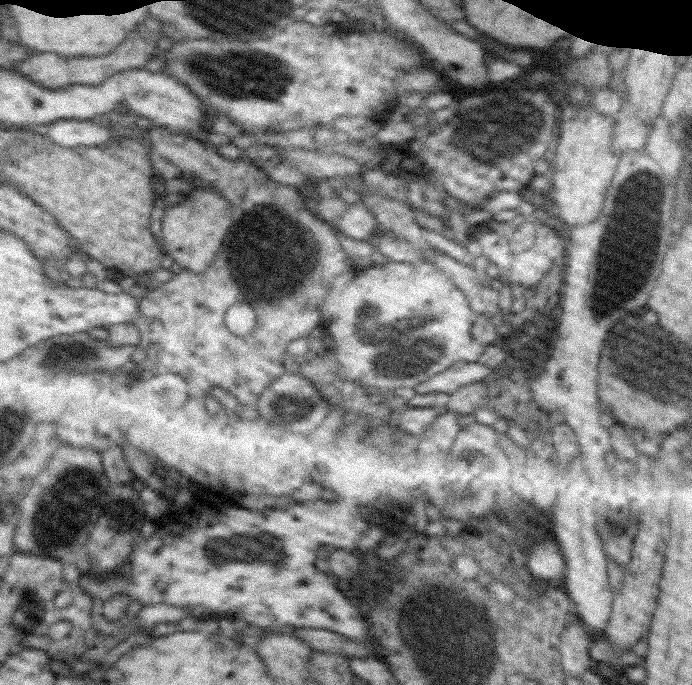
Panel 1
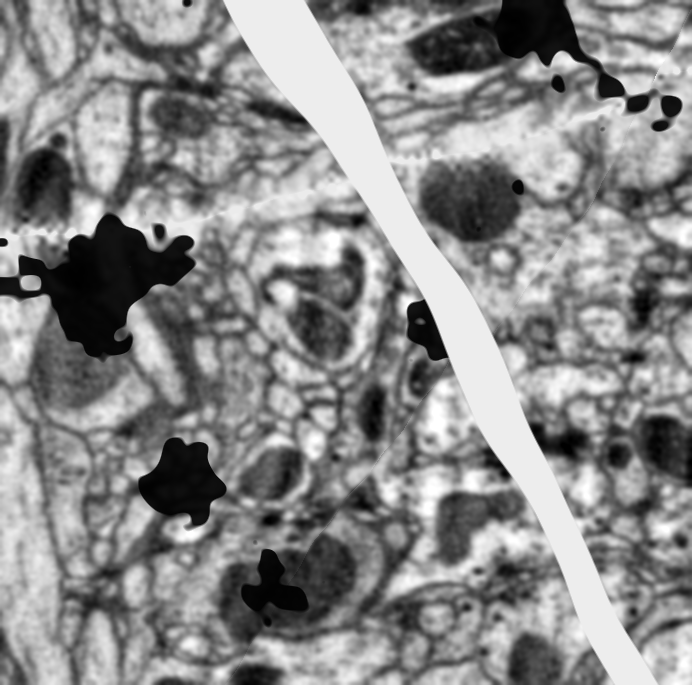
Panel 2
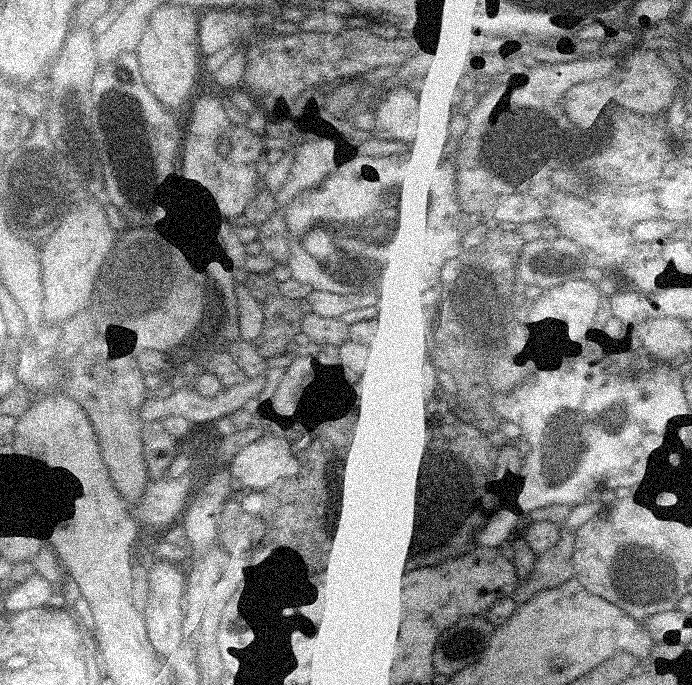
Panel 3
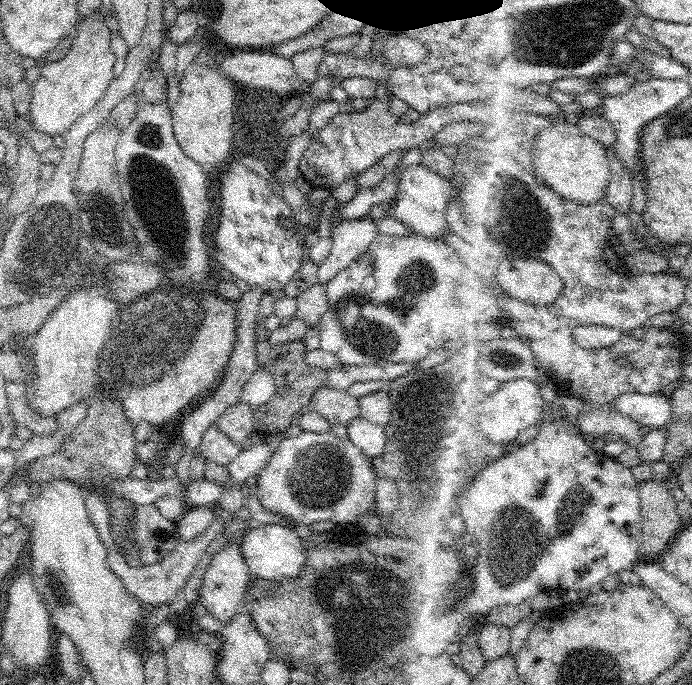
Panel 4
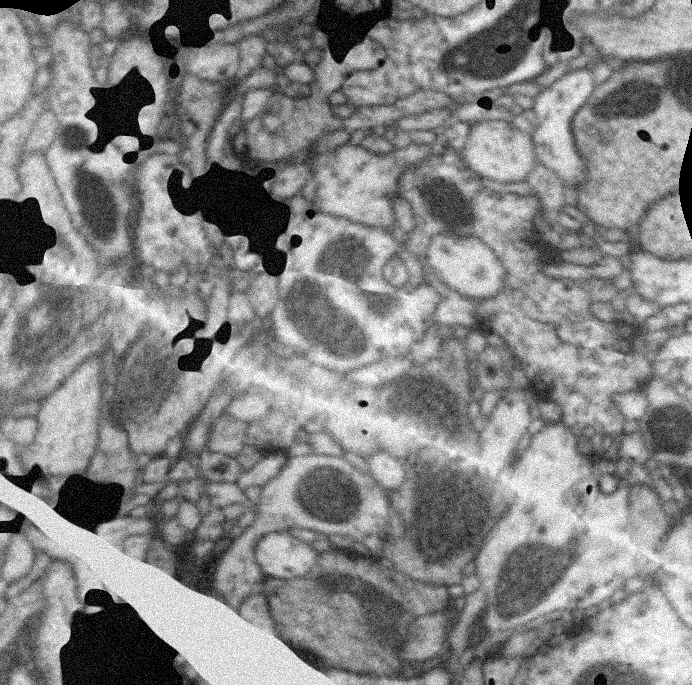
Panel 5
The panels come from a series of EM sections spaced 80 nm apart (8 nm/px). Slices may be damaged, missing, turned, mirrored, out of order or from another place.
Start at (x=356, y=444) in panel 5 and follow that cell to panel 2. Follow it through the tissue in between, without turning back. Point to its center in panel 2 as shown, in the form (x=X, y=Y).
(x=284, y=403)

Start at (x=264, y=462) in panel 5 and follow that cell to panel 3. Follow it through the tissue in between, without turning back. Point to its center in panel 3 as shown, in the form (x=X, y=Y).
(x=186, y=401)

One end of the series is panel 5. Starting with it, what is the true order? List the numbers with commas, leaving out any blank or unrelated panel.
5, 4, 3, 2, 1

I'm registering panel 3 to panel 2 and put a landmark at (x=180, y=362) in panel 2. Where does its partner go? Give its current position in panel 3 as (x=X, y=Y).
(x=219, y=296)

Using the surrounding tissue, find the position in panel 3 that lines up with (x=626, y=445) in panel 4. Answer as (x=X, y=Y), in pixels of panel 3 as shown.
(x=676, y=346)

